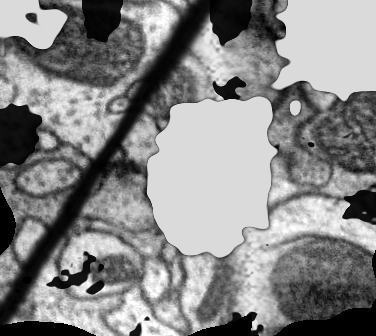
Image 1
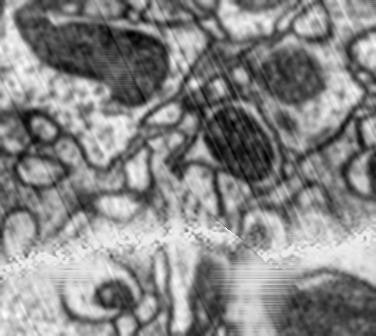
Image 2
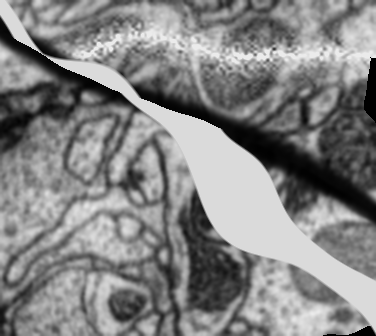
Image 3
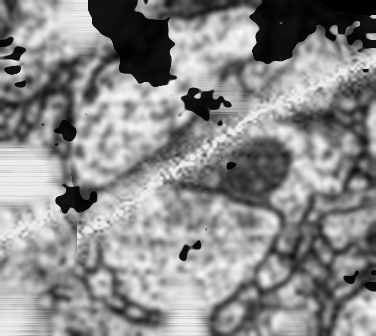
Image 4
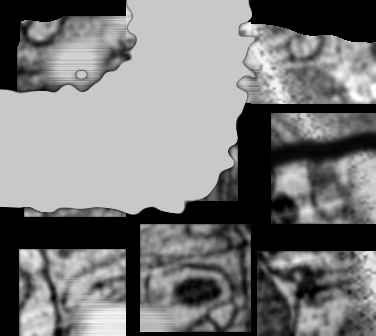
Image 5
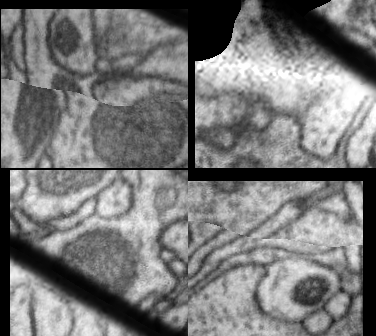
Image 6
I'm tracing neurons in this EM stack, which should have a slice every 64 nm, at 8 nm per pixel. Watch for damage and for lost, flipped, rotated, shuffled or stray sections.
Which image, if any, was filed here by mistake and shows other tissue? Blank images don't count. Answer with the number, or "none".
4

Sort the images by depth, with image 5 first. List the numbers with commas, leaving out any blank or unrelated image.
5, 3, 6, 2, 1

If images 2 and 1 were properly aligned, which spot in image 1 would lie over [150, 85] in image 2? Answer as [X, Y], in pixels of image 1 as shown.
[124, 64]

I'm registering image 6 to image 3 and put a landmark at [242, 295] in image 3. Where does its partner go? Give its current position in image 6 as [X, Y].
[53, 133]

